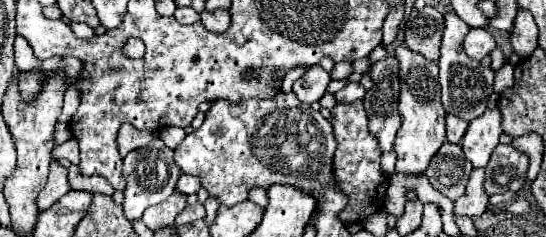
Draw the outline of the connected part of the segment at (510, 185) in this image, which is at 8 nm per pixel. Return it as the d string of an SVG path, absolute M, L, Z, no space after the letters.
M499 144L485 168L485 194L501 194L503 190L519 192L525 182L525 172L529 166L527 154L515 150L511 144Z

